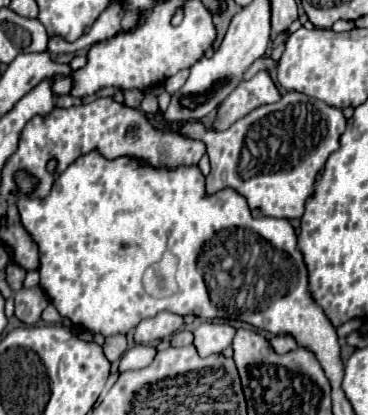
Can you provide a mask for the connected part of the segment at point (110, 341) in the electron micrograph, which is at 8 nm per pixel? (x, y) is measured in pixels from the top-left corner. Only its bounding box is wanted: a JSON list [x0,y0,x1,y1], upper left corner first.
[103,334,127,362]

